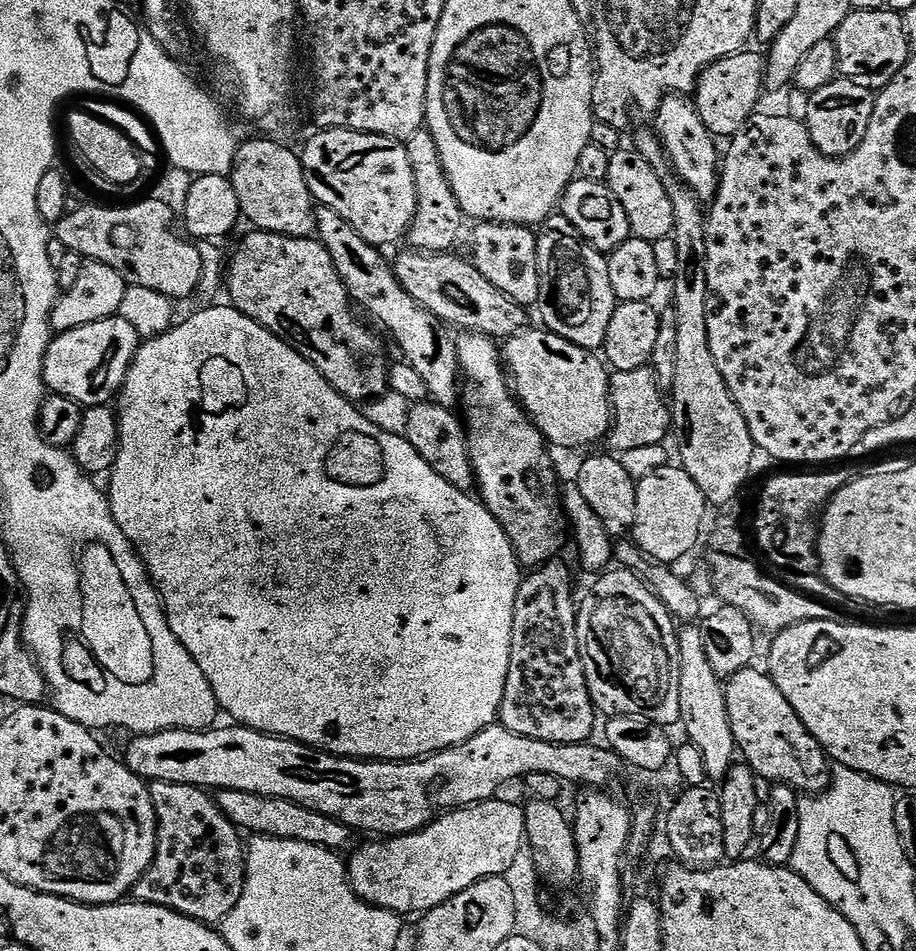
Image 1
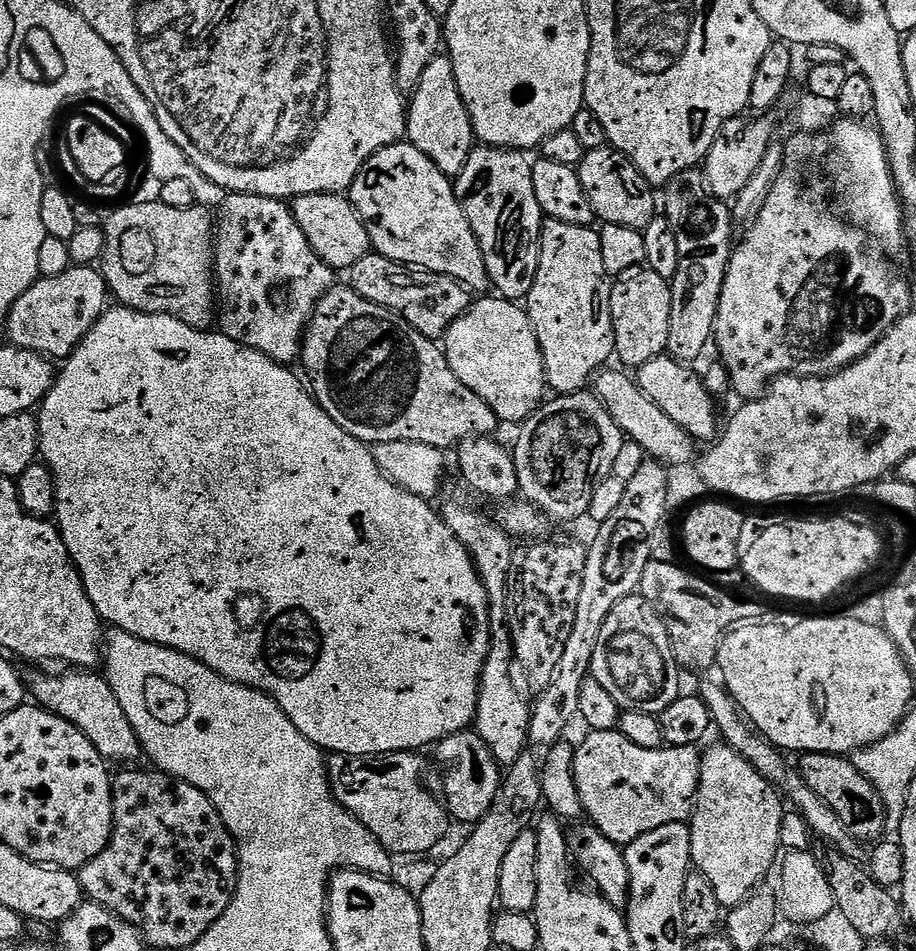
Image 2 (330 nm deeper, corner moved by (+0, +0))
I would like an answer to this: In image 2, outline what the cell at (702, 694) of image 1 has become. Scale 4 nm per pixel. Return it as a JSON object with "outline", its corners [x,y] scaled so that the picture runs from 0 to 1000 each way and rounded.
{"outline":[[[791,780],[783,781],[778,787],[767,788],[764,797],[764,825],[753,859],[755,907],[759,916],[775,923],[775,932],[779,932],[784,948],[791,956],[798,957],[835,928],[834,920],[842,915],[843,907],[844,913],[848,907],[847,895],[853,895],[854,892],[852,870],[858,855],[858,845],[853,834],[834,820],[818,799]]]}

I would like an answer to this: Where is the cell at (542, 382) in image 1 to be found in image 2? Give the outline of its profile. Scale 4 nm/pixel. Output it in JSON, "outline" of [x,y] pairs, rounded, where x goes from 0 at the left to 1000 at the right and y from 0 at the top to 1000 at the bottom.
{"outline":[[[537,309],[521,315],[524,317],[519,317],[485,350],[485,372],[502,401],[537,428],[543,443],[563,448],[575,442],[595,420],[590,361],[575,327],[567,319]]]}

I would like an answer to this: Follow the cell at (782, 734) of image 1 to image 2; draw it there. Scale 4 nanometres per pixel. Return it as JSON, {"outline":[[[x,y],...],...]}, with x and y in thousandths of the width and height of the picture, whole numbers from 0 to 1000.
{"outline":[[[880,791],[872,796],[873,803],[871,803],[871,811],[873,816],[879,820],[880,826],[884,831],[889,831],[893,838],[902,843],[915,860],[926,871],[928,878],[930,878],[938,885],[956,885],[966,878],[967,875],[967,859],[965,857],[965,844],[959,835],[959,831],[954,831],[954,826],[948,821],[940,812],[933,808],[929,798],[921,795],[908,795],[904,791]]]}

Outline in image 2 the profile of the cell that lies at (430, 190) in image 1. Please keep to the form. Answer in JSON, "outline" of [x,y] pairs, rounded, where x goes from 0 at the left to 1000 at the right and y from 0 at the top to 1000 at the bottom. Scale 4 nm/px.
{"outline":[[[477,57],[465,69],[456,90],[448,98],[443,109],[445,119],[444,150],[450,151],[483,183],[491,187],[501,185],[509,175],[517,155],[515,142],[515,125],[509,116],[509,107],[504,107],[504,99],[500,99],[500,86],[496,82],[496,69],[488,57]]]}

